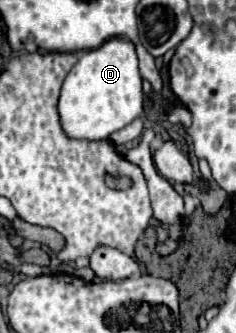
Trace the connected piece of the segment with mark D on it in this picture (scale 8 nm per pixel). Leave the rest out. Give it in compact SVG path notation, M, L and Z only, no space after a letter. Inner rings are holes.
M111 38L95 50L85 50L63 80L57 110L63 132L75 140L105 140L141 116L143 92L133 42Z

